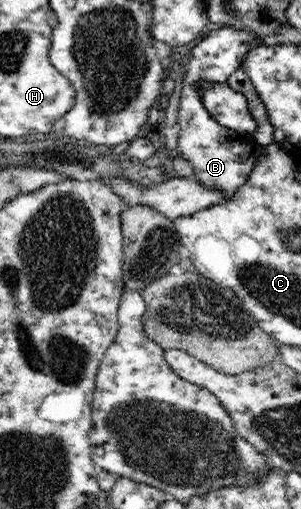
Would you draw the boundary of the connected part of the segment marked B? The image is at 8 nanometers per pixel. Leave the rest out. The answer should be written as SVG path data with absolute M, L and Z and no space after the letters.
M228 27L210 31L196 46L186 63L187 71L179 99L178 153L191 162L193 179L205 190L221 192L233 200L246 185L253 164L264 154L263 145L257 143L252 133L225 128L206 110L203 91L211 83L225 83L234 71L241 69L250 49L262 44L262 39L248 32L237 32Z

